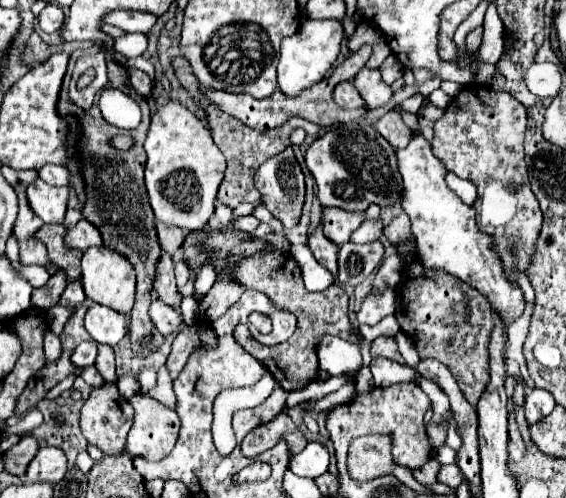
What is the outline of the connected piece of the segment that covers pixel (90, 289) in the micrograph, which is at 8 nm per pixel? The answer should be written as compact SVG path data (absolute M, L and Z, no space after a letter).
M93 246L83 254L81 268L83 268L81 282L83 282L83 290L89 300L109 306L123 314L131 312L133 302L135 302L135 292L137 292L135 290L135 274L133 274L131 262L123 254L117 254L115 250L109 250L105 246L99 246L99 248Z

